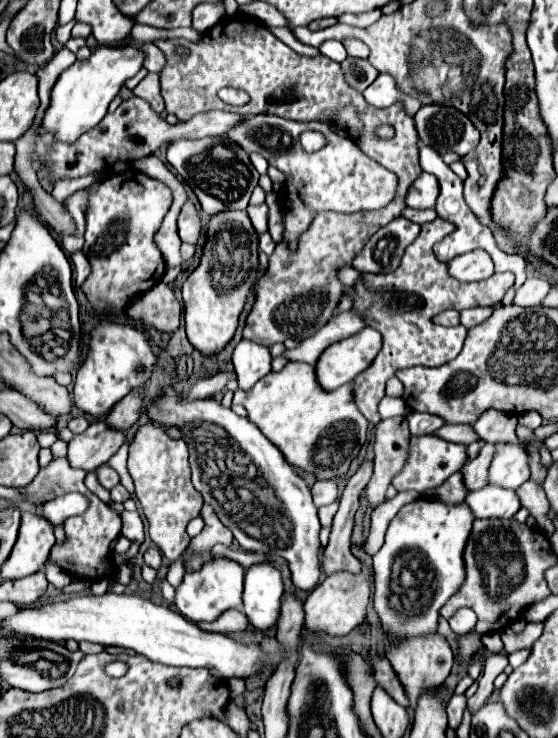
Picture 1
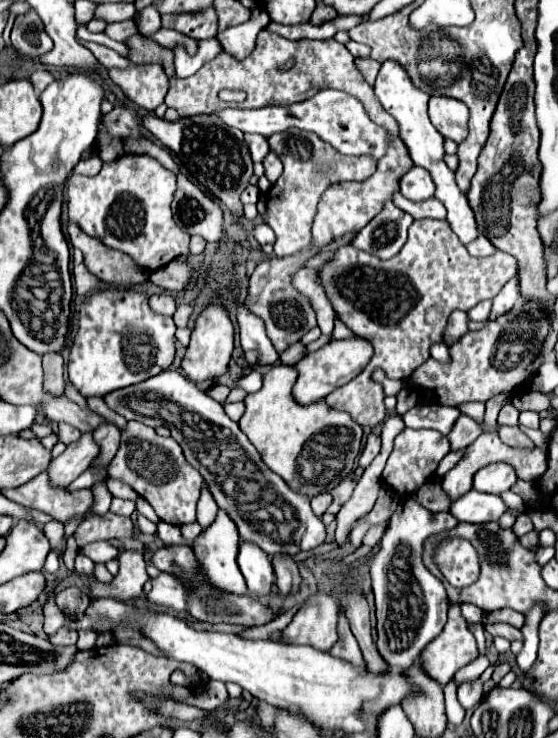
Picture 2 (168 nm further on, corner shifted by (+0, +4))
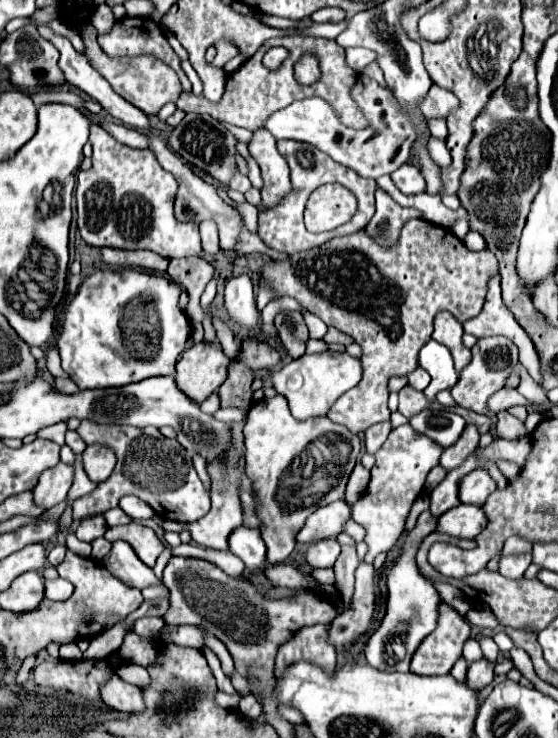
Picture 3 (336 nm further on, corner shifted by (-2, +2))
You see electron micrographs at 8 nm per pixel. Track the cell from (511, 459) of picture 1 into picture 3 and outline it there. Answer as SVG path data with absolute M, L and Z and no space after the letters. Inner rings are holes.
M473 470L459 482L459 502L483 506L487 496L497 488L495 480L485 470Z

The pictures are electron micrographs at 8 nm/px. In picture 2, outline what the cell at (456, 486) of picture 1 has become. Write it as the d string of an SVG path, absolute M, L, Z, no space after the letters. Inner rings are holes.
M429 480L425 482L417 492L415 492L415 500L425 506L431 512L443 512L451 508L451 500L449 496L445 496L441 482L439 480Z

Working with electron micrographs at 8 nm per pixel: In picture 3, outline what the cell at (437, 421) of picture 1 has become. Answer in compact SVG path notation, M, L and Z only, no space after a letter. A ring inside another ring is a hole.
M421 410L419 414L409 418L409 424L419 434L425 434L439 446L449 448L459 440L467 422L447 410Z

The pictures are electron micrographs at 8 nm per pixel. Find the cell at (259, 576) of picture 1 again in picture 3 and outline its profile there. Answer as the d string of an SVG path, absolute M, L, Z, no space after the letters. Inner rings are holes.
M247 526L235 528L229 536L229 550L247 564L249 572L265 568L265 542L259 530L251 530Z

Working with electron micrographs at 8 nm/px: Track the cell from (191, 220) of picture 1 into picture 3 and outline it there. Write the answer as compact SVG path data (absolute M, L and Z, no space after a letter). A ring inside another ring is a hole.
M149 134L147 138L149 138L149 142L151 142L149 150L155 154L157 162L159 162L167 172L171 172L171 174L177 178L177 182L179 182L179 194L177 194L177 200L175 200L175 216L177 216L181 222L195 222L195 224L199 224L199 222L203 222L203 220L215 220L217 226L219 226L221 248L223 248L223 250L235 250L237 240L239 240L239 234L241 234L241 228L243 228L243 226L241 226L241 216L239 216L239 212L233 210L229 204L225 204L225 202L219 198L217 190L215 190L211 184L207 184L207 182L203 182L199 176L195 176L190 164L185 162L179 154L173 150L169 150L167 142L165 142L161 136Z

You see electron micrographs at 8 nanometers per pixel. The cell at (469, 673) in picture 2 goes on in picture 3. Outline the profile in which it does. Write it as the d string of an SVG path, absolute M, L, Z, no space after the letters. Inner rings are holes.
M469 638L469 640L467 640L467 646L463 648L463 656L465 656L467 662L475 662L475 660L483 658L483 652L481 652L481 648L479 648L479 642L473 640L473 638Z

